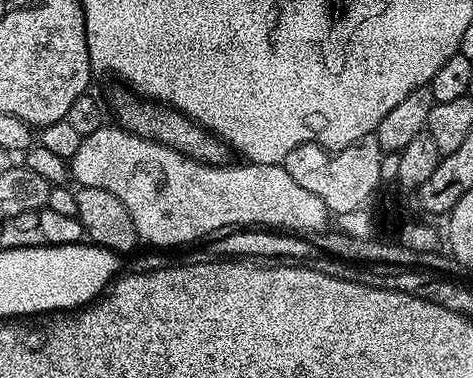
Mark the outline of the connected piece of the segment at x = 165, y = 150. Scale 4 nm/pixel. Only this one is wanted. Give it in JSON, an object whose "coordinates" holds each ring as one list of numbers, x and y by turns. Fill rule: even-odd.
{"coordinates":[[103,123,98,130,83,136,76,155,68,159,68,173,75,186,104,187,104,191,112,191,112,195,128,207,128,215,132,215,132,223,136,223,139,238,150,245,186,245,189,241,206,239,217,228,226,231,231,227,269,227,294,235,317,235,331,224,332,214,324,200,300,187,292,175,288,175,285,164,241,164,206,165,117,124]]}

